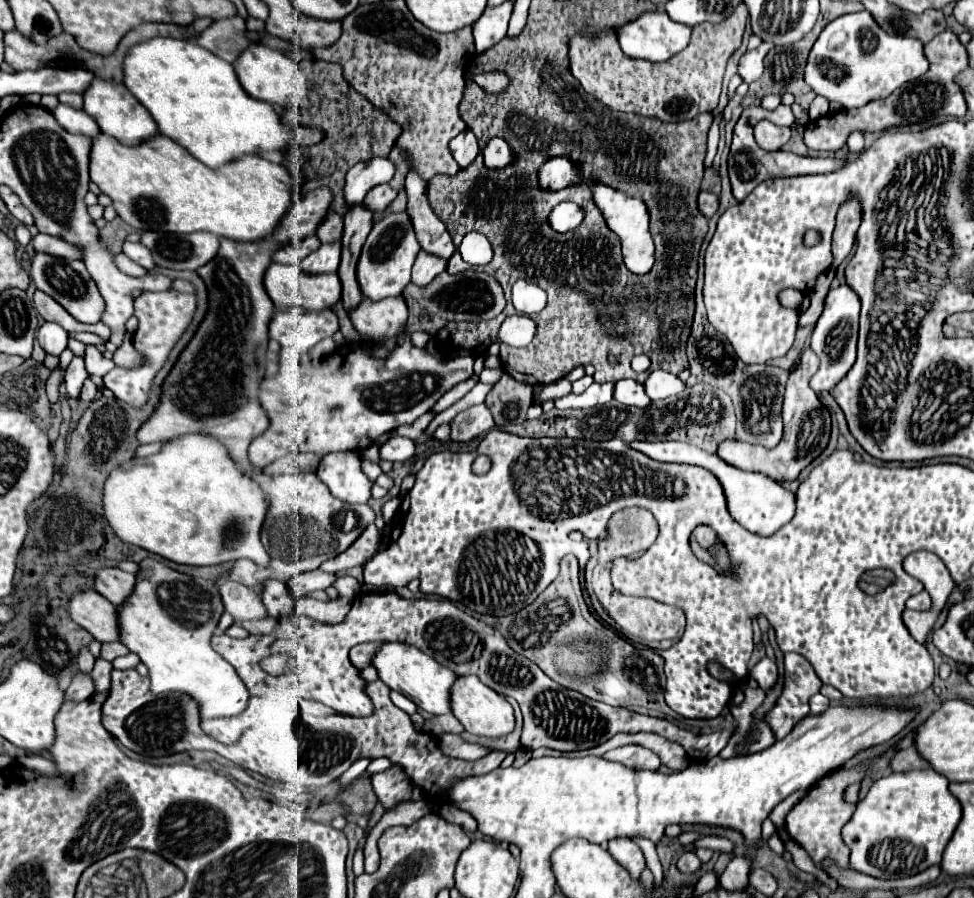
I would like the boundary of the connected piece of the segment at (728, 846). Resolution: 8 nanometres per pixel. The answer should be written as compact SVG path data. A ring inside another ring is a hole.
M711 836L704 837L693 843L693 848L695 850L700 847L710 848L713 851L727 853L731 852L734 849L733 843L728 839Z

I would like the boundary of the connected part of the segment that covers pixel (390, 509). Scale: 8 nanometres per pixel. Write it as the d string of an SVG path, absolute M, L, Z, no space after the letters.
M395 497L395 499L389 499L385 505L383 505L383 517L385 517L385 524L389 525L395 516L395 511L399 509L401 505L401 499Z

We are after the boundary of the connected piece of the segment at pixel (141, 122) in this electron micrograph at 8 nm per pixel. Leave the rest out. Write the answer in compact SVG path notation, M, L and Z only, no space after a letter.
M95 77L89 89L85 91L83 99L85 99L85 113L97 121L103 133L115 137L119 143L135 147L159 133L159 127L151 117L151 113L143 109L143 105L127 91L125 85L109 85L109 81L99 81L99 77Z

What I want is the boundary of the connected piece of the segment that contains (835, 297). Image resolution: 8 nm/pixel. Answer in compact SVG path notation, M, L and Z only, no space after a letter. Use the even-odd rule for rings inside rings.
M839 285L837 289L829 291L823 315L819 317L815 331L811 335L811 349L817 353L821 361L819 371L811 379L811 387L815 389L815 393L831 391L853 367L857 355L857 331L859 331L859 297L847 285Z

